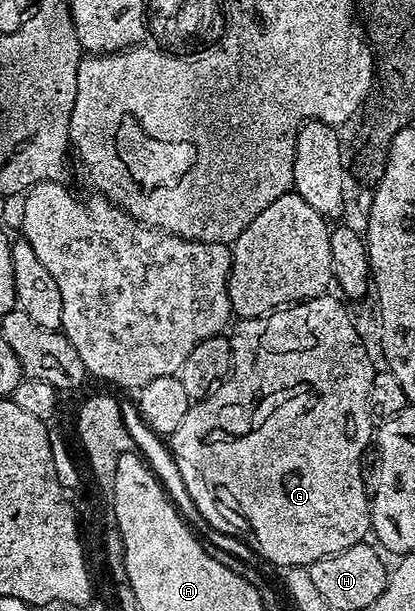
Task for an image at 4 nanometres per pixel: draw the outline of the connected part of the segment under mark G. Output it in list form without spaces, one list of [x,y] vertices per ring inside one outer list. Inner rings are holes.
[[[326,293],[314,299],[308,299],[305,303],[295,303],[271,311],[257,319],[237,319],[232,324],[233,335],[228,336],[233,350],[233,366],[228,376],[222,379],[204,399],[196,400],[189,406],[187,417],[179,421],[179,429],[175,429],[175,433],[167,439],[167,446],[172,455],[179,455],[185,465],[199,469],[197,473],[205,475],[207,479],[223,483],[239,499],[241,507],[245,509],[251,523],[255,525],[255,531],[261,537],[259,539],[261,547],[267,553],[264,562],[281,567],[280,569],[308,568],[309,564],[323,557],[338,555],[343,553],[343,549],[351,549],[351,545],[362,542],[371,531],[371,495],[367,490],[367,483],[365,487],[364,477],[361,476],[361,458],[364,457],[368,447],[370,450],[371,440],[375,435],[375,423],[367,405],[375,364],[344,305],[346,306],[336,294]]]

